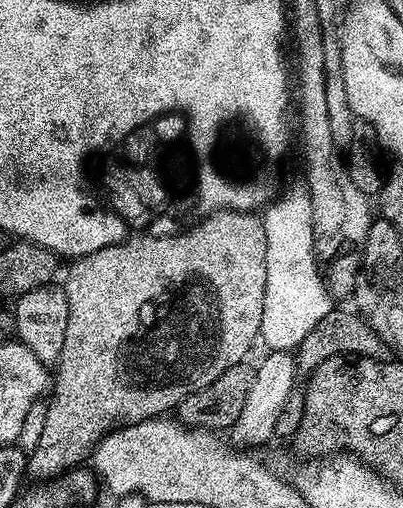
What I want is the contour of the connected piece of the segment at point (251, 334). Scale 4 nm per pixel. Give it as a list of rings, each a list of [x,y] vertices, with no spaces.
[[[217,209],[203,216],[201,223],[190,226],[183,233],[152,237],[141,233],[137,239],[131,237],[114,243],[110,247],[103,247],[89,255],[84,255],[71,264],[68,280],[62,283],[62,290],[68,302],[68,316],[66,317],[66,341],[62,341],[62,353],[54,364],[54,382],[50,387],[52,400],[46,403],[46,426],[42,428],[42,438],[38,445],[28,455],[27,478],[32,481],[52,481],[75,468],[89,458],[97,443],[113,430],[117,425],[125,423],[141,423],[147,419],[164,417],[171,409],[179,408],[180,402],[202,389],[206,389],[230,365],[238,365],[249,357],[248,350],[252,342],[257,342],[262,325],[263,295],[266,293],[266,233],[261,223],[261,216],[256,213],[241,213],[227,209]]]

